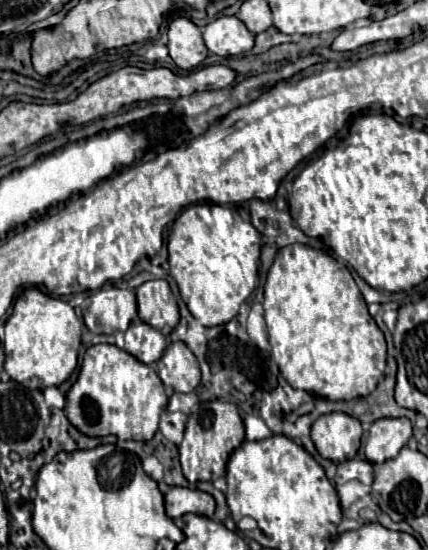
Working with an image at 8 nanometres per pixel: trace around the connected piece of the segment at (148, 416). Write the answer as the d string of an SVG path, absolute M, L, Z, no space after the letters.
M97 344L87 348L77 382L71 386L65 402L69 422L89 438L117 436L119 440L149 442L159 426L161 412L167 408L163 382L155 374L155 366L147 366L131 358L113 344Z

